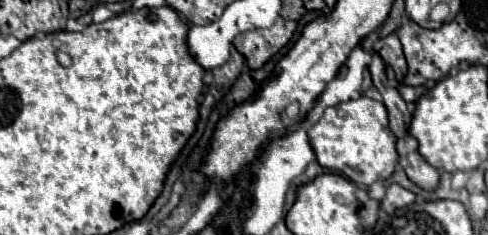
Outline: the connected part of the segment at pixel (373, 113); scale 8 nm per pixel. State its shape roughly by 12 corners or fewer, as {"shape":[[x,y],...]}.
{"shape":[[384,103],[328,107],[310,127],[316,159],[358,185],[398,163]]}

